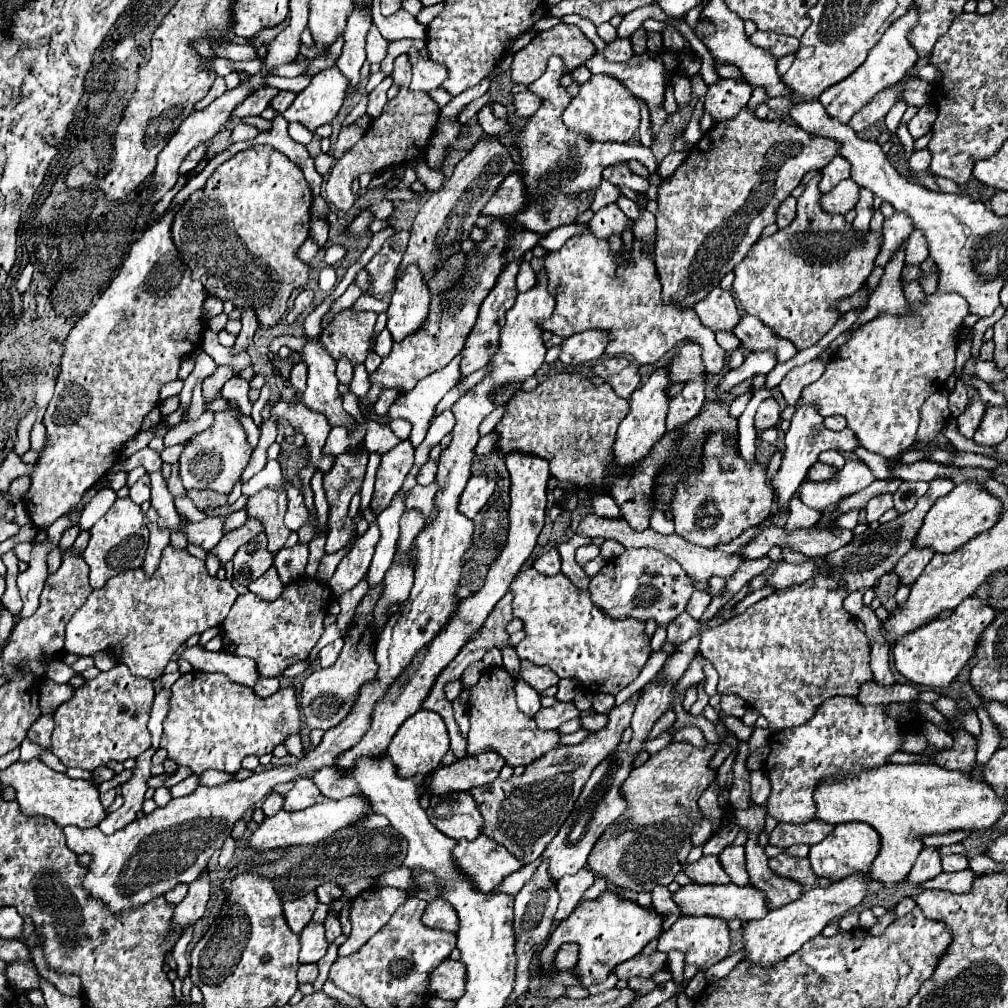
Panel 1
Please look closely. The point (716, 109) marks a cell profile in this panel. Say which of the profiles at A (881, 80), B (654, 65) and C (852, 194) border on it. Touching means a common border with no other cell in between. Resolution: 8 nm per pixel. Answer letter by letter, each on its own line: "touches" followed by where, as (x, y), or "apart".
A: apart
B: apart
C: apart

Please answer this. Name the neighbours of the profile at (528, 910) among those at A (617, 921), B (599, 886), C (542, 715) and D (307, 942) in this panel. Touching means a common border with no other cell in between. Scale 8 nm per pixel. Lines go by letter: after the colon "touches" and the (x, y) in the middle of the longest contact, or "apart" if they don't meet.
A: touches (548, 938)
B: apart
C: apart
D: apart

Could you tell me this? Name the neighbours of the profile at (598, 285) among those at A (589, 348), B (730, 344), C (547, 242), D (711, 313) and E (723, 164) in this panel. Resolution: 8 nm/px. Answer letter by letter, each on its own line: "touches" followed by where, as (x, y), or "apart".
A: touches (595, 329)
B: touches (720, 345)
C: touches (566, 241)
D: touches (701, 322)
E: touches (661, 291)

